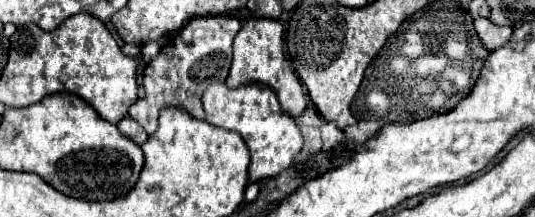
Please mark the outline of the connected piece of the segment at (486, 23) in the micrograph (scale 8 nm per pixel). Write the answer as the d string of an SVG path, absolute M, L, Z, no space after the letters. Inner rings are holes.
M484 17L474 19L474 27L476 27L478 37L482 39L484 47L490 47L492 51L506 45L514 33L514 27L500 27L500 25L492 23L490 19L484 19Z

